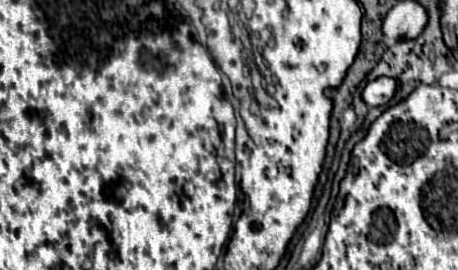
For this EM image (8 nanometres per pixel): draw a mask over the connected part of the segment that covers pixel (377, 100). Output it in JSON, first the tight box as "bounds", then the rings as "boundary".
{"bounds":[362,78,398,108],"boundary":[[[376,78],[368,82],[366,88],[362,90],[362,100],[368,108],[384,106],[390,102],[396,88],[398,88],[398,82],[394,82],[392,78]]]}

